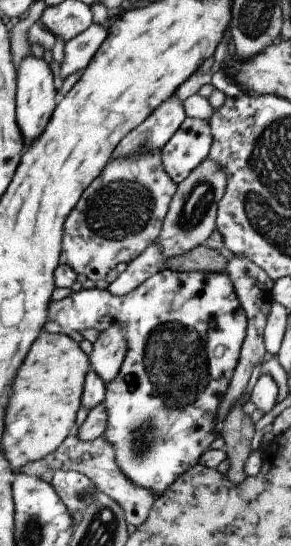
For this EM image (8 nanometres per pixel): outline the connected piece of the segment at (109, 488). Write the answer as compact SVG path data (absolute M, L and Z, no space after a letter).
M74 431L68 433L68 436L64 437L62 444L54 452L47 454L40 460L24 464L22 468L19 468L18 472L36 478L40 478L44 472L58 472L58 470L76 471L85 474L94 483L98 491L104 492L106 496L112 498L122 508L126 524L132 524L132 526L136 527L143 523L154 502L154 494L150 490L144 490L144 488L132 484L126 478L126 475L118 470L113 457L112 446L102 438L102 435L91 441L78 440L76 436L77 434Z

